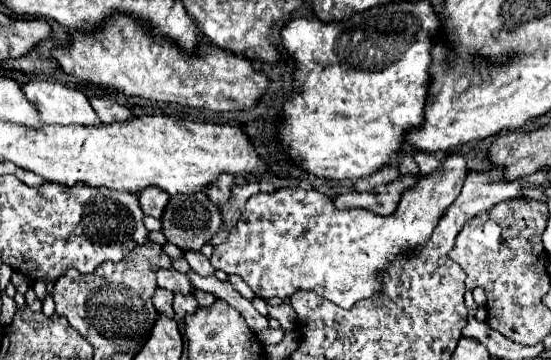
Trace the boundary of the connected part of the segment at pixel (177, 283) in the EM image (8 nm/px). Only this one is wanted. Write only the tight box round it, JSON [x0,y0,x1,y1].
[157,269,193,293]

